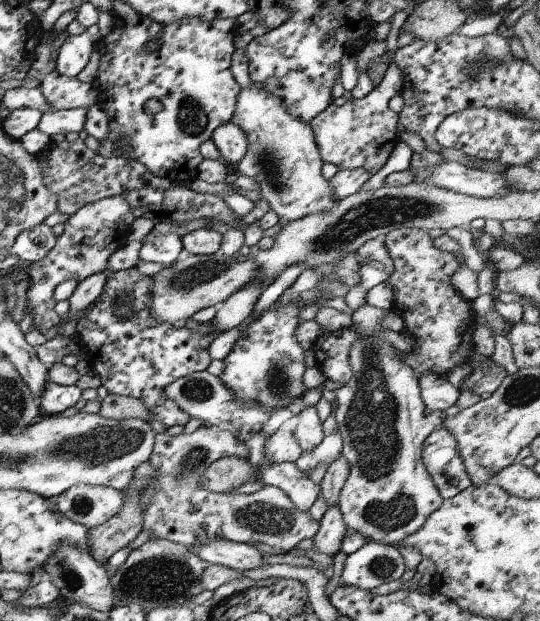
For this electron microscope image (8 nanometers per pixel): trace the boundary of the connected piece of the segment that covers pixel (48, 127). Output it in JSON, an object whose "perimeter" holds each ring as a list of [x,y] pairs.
{"perimeter":[[[61,109],[58,111],[45,111],[38,120],[35,128],[49,138],[53,134],[67,134],[79,132],[83,128],[87,109]]]}

